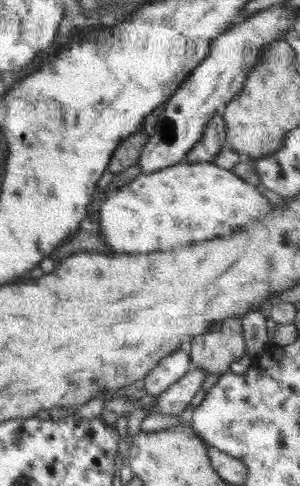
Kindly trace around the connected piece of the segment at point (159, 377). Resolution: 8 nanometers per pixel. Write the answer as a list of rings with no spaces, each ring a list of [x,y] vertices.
[[[187,336],[187,340],[177,351],[160,360],[152,372],[144,377],[144,390],[157,396],[178,382],[190,370],[190,348],[190,336]]]

